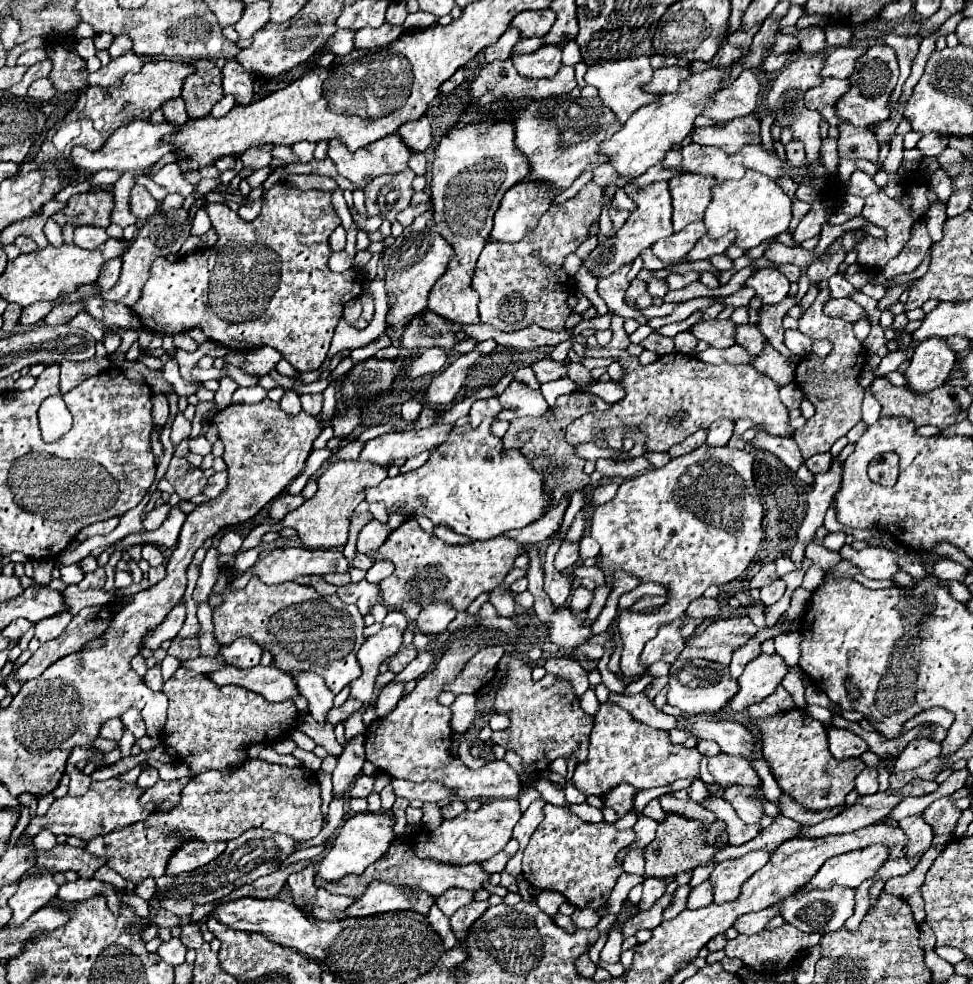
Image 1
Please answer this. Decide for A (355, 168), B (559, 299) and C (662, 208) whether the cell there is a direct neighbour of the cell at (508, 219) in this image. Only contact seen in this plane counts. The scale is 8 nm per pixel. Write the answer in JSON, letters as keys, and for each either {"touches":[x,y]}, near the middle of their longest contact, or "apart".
{"A":"apart","B":{"touches":[526,234]},"C":"apart"}

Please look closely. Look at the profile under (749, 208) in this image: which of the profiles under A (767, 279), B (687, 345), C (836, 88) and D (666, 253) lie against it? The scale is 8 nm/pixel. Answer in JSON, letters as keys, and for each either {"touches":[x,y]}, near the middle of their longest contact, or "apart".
{"A":"apart","B":"apart","C":"apart","D":{"touches":[705,226]}}

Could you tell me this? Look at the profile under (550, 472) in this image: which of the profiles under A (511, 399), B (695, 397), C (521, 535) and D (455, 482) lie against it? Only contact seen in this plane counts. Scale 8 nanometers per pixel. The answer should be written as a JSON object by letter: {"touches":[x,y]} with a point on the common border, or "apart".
{"A":{"touches":[528,416]},"B":{"touches":[565,431]},"C":{"touches":[557,504]},"D":{"touches":[532,469]}}

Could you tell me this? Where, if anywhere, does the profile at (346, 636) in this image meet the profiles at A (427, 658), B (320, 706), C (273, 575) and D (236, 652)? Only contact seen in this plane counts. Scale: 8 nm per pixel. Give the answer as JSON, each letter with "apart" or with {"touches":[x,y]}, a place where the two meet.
{"A":"apart","B":{"touches":[320,677]},"C":{"touches":[271,584]},"D":{"touches":[246,637]}}

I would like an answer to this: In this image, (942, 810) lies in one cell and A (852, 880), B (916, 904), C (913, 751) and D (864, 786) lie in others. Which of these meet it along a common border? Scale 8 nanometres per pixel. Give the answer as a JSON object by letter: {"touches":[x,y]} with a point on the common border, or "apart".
{"A":"apart","B":"apart","C":"apart","D":"apart"}

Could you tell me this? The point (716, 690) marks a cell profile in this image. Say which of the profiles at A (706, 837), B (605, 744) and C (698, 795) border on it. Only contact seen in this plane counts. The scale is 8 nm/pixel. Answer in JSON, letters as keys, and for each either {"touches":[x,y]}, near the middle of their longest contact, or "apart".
{"A":"apart","B":"apart","C":"apart"}

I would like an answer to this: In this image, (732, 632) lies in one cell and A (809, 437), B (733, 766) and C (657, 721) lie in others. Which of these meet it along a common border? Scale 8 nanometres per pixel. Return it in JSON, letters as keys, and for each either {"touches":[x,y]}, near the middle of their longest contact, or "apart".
{"A":"apart","B":"apart","C":"apart"}

